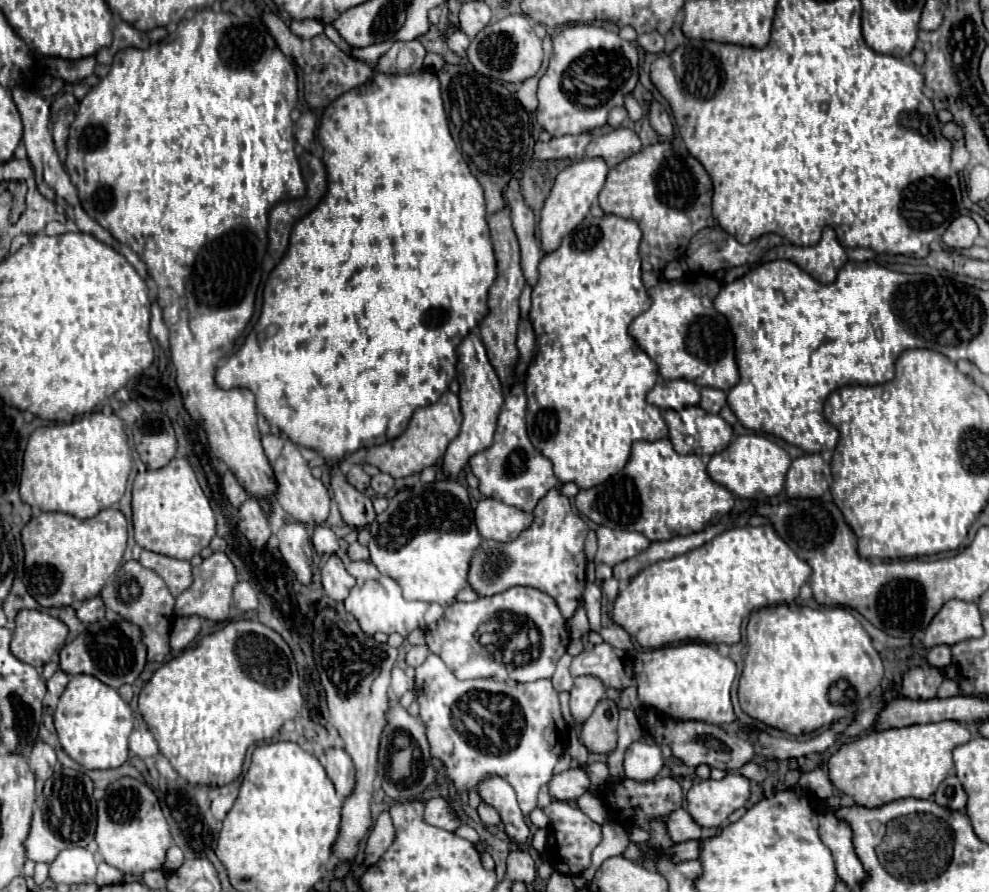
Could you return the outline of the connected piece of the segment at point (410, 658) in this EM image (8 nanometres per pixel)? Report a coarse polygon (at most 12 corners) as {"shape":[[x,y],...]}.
{"shape":[[426,645],[412,647],[406,653],[406,663],[418,667],[430,655]]}

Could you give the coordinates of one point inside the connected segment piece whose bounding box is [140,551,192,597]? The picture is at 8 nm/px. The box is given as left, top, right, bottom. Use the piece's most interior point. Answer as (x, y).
(177, 575)

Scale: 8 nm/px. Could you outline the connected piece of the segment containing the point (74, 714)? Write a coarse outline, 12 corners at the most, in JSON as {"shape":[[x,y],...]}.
{"shape":[[92,675],[70,677],[54,725],[84,769],[128,759],[132,709]]}

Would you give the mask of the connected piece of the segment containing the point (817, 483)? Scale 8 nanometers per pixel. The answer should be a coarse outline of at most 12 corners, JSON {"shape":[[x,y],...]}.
{"shape":[[818,453],[792,461],[788,497],[820,497],[832,485]]}

